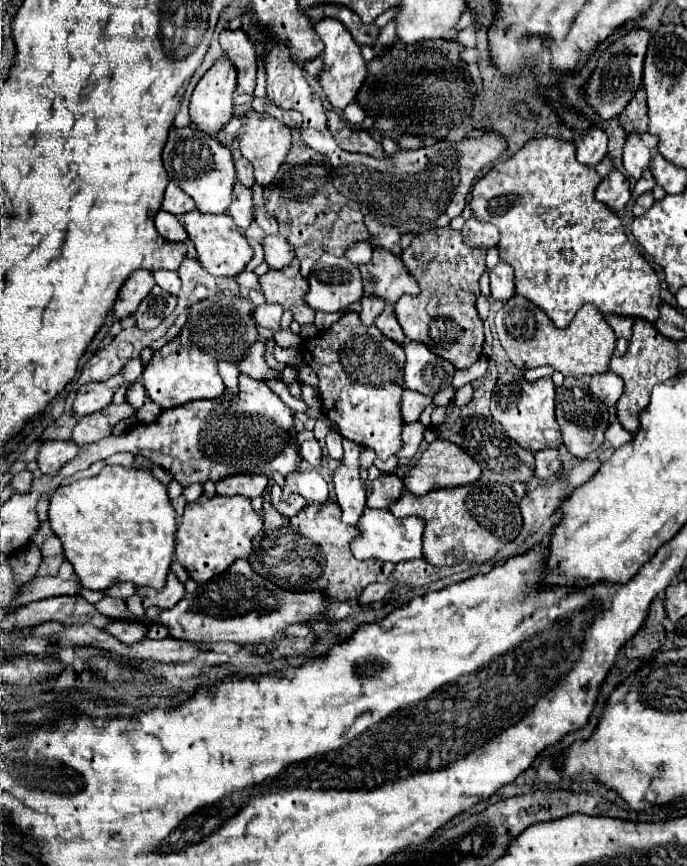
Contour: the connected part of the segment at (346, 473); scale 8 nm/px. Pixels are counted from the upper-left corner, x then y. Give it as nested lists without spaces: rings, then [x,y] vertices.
[[[344,439],[344,459],[332,477],[336,501],[342,509],[342,521],[348,525],[358,525],[358,519],[366,507],[366,487],[360,479],[358,455],[360,447],[350,443],[350,439]]]

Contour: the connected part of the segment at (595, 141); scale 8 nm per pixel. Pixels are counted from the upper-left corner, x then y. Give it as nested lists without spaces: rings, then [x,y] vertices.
[[[594,127],[588,133],[574,137],[572,143],[576,145],[576,159],[594,167],[606,155],[606,141],[608,137],[600,127]]]

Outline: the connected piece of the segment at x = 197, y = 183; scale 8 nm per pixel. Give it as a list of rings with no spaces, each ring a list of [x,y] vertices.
[[[188,127],[188,129],[170,131],[162,159],[168,175],[172,179],[174,177],[178,179],[176,181],[178,187],[182,187],[182,191],[186,191],[194,199],[198,211],[206,211],[214,215],[228,211],[232,203],[232,189],[236,183],[236,169],[228,147],[224,147],[220,141],[208,135],[206,141],[202,141],[202,133],[196,133]]]

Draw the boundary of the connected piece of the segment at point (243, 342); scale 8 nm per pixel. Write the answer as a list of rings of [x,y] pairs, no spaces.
[[[244,291],[224,293],[214,299],[194,303],[188,309],[188,319],[182,327],[182,335],[158,349],[144,369],[142,381],[146,387],[146,395],[162,409],[178,407],[198,399],[220,397],[224,391],[224,383],[218,373],[218,363],[226,361],[236,365],[250,351],[250,347],[260,341],[260,333],[252,317],[254,307],[256,305]]]

